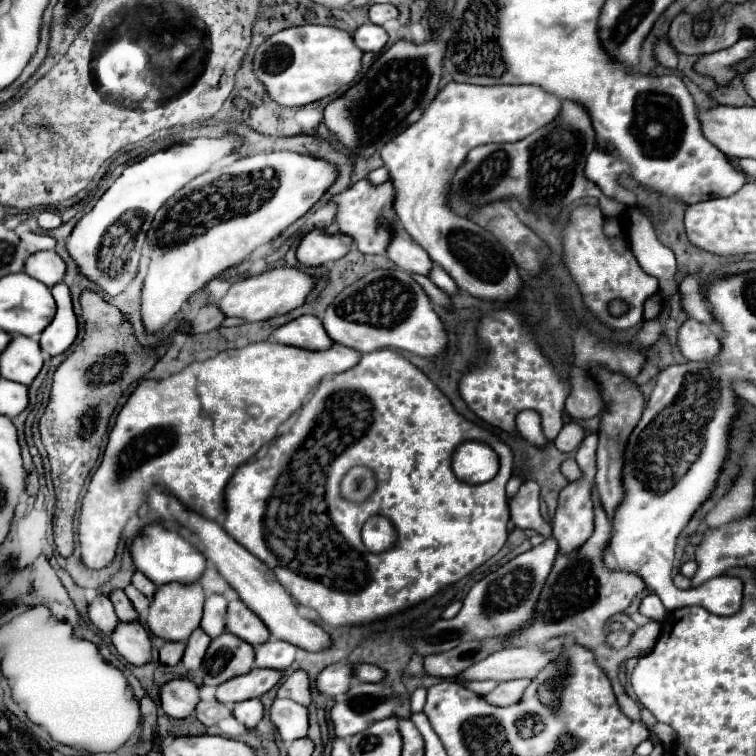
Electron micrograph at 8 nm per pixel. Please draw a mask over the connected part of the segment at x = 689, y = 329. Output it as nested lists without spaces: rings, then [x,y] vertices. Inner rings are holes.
[[[686,320],[678,334],[678,348],[688,360],[712,362],[720,352],[720,340],[708,324],[698,320]]]

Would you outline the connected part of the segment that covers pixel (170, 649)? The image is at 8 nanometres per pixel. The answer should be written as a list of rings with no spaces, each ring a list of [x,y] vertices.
[[[164,642],[164,646],[160,648],[160,662],[168,666],[178,664],[184,654],[184,646],[186,642]]]

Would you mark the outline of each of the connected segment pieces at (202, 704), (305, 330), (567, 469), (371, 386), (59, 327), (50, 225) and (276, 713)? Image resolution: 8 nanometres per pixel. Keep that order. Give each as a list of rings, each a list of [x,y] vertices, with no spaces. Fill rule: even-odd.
[[[200,700],[194,716],[204,724],[204,726],[212,726],[216,722],[220,722],[222,718],[232,716],[232,706],[228,704],[220,704],[218,700]]]
[[[300,316],[276,330],[272,330],[272,336],[280,344],[290,344],[306,350],[322,350],[326,346],[332,346],[332,340],[328,338],[322,320],[316,316]]]
[[[568,458],[568,460],[562,462],[562,474],[568,478],[568,482],[576,482],[576,480],[580,480],[580,478],[582,478],[580,472],[582,472],[582,470],[580,470],[580,466],[576,464],[574,458]]]
[[[388,348],[376,350],[376,352],[368,352],[368,354],[362,356],[362,360],[354,368],[350,368],[350,370],[346,370],[342,374],[324,376],[322,382],[316,384],[310,391],[312,391],[312,394],[304,398],[301,408],[296,410],[288,420],[285,420],[278,427],[277,431],[283,430],[285,434],[278,436],[278,438],[271,440],[267,444],[270,446],[268,448],[268,454],[262,460],[254,460],[254,462],[242,464],[236,470],[236,474],[230,478],[230,482],[226,486],[226,492],[224,492],[226,516],[224,516],[224,522],[222,522],[222,528],[236,542],[240,542],[248,552],[252,552],[258,560],[262,560],[264,564],[270,566],[270,570],[276,574],[278,582],[302,606],[314,608],[318,612],[318,616],[326,624],[330,624],[330,626],[346,626],[346,624],[362,624],[362,622],[368,622],[368,620],[378,620],[378,618],[396,614],[396,612],[400,612],[400,610],[404,610],[404,608],[408,608],[408,606],[412,606],[416,602],[422,602],[422,600],[434,596],[434,592],[438,592],[440,588],[458,582],[460,578],[468,576],[474,568],[478,568],[480,564],[484,564],[488,558],[492,558],[504,546],[506,536],[508,536],[506,528],[508,528],[508,520],[510,520],[510,510],[508,510],[508,504],[502,502],[502,494],[506,494],[504,488],[506,488],[506,482],[510,480],[510,468],[512,468],[512,452],[510,452],[510,448],[508,446],[492,446],[492,440],[488,440],[488,432],[482,426],[472,424],[470,420],[466,420],[464,416],[460,416],[454,410],[454,406],[450,404],[450,400],[434,386],[434,382],[424,372],[420,372],[414,364],[410,364],[402,354],[398,354],[396,350]],[[466,440],[488,442],[488,446],[492,446],[492,450],[498,452],[500,470],[498,470],[498,474],[496,474],[494,480],[490,480],[486,484],[466,484],[466,482],[460,482],[454,476],[454,472],[450,468],[452,454]],[[358,464],[364,464],[370,470],[374,470],[376,480],[378,480],[376,494],[372,494],[372,498],[368,498],[368,502],[362,502],[362,504],[344,502],[340,498],[340,478],[352,466],[358,466]],[[372,514],[386,516],[394,524],[394,528],[398,530],[398,542],[394,544],[394,548],[390,548],[386,552],[380,552],[380,554],[368,552],[366,546],[362,544],[362,538],[360,538],[362,526],[364,526],[364,522]]]
[[[60,282],[52,288],[52,296],[56,300],[58,310],[56,310],[54,320],[42,332],[40,348],[44,352],[48,352],[50,356],[56,356],[56,354],[62,354],[74,342],[74,338],[78,334],[78,322],[76,322],[76,314],[72,310],[70,290],[64,282]]]
[[[44,210],[44,212],[38,216],[38,226],[40,226],[42,230],[54,230],[54,228],[58,228],[60,224],[62,224],[62,220],[60,220],[60,216],[56,216],[54,212]]]
[[[274,700],[270,706],[270,720],[278,738],[294,741],[308,732],[308,710],[292,700]]]

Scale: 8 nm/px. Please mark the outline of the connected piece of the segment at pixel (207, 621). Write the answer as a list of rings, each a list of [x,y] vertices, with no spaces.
[[[210,594],[204,602],[204,616],[202,616],[202,624],[204,632],[208,632],[208,636],[216,638],[224,632],[224,618],[226,618],[226,608],[228,608],[228,600],[222,594]]]

